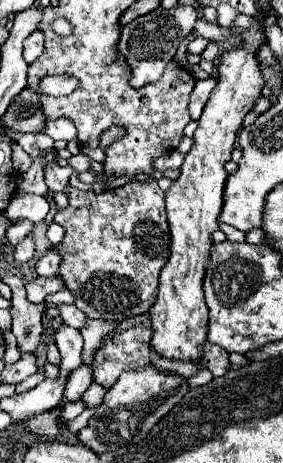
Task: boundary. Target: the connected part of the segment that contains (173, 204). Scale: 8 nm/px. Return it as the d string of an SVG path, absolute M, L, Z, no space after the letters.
M263 26L245 30L241 34L243 48L221 56L219 82L211 92L209 102L199 118L195 144L181 164L181 176L167 192L167 216L171 228L171 256L159 276L159 296L149 310L153 334L153 348L165 358L201 360L201 348L207 336L207 304L203 296L205 264L209 264L211 234L219 228L219 214L223 208L223 186L227 180L225 164L231 160L233 142L241 128L245 114L261 96L263 78L255 58L259 46L265 42Z

